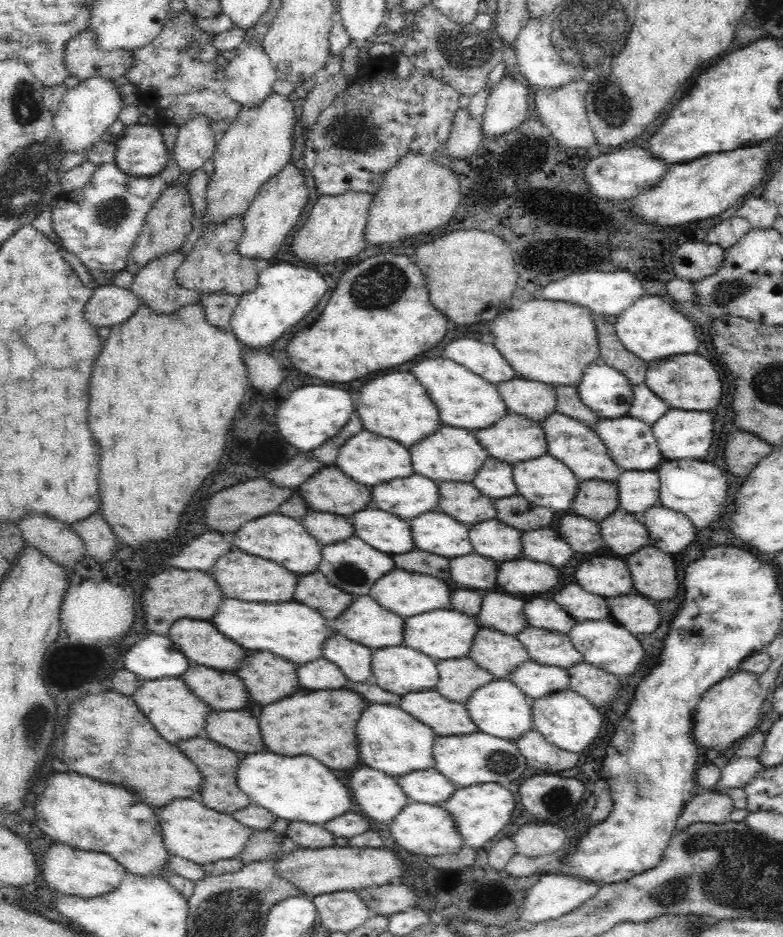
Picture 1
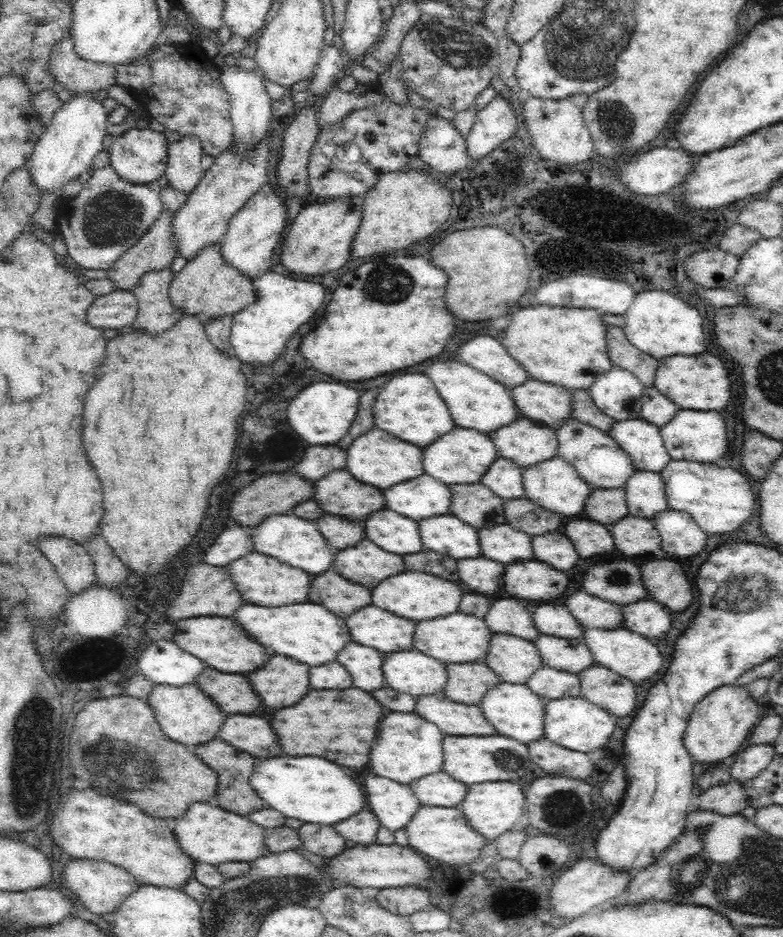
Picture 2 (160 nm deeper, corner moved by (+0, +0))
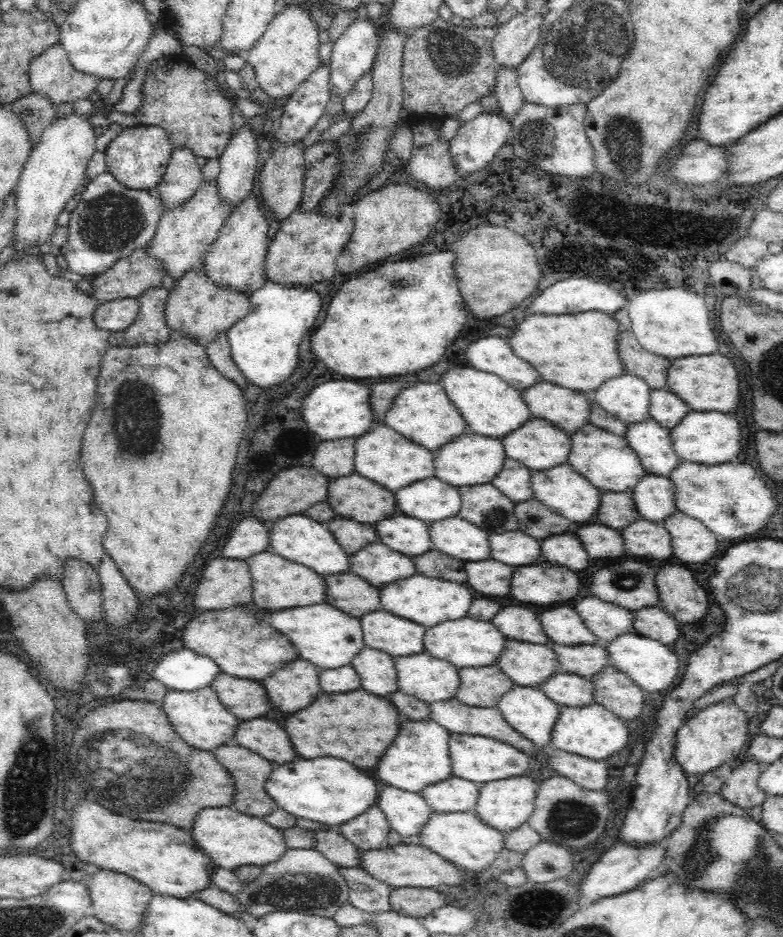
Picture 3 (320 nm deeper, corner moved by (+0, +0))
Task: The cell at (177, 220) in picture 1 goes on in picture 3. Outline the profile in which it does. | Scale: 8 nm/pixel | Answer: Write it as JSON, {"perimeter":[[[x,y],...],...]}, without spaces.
{"perimeter":[[[149,244],[144,245],[128,256],[122,257],[103,274],[96,275],[91,282],[94,291],[90,293],[90,296],[97,300],[98,303],[116,300],[116,298],[137,299],[144,290],[160,286],[166,273],[164,262],[150,255]]]}

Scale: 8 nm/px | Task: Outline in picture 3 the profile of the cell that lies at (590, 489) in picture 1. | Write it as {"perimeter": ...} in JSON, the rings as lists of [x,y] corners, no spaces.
{"perimeter":[[[601,492],[599,500],[596,518],[614,530],[640,518],[629,492]]]}

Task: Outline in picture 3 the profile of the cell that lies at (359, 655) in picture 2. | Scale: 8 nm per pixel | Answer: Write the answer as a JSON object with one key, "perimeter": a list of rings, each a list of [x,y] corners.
{"perimeter":[[[365,646],[352,657],[350,665],[360,676],[362,688],[370,694],[384,697],[398,691],[394,657],[387,652]]]}

